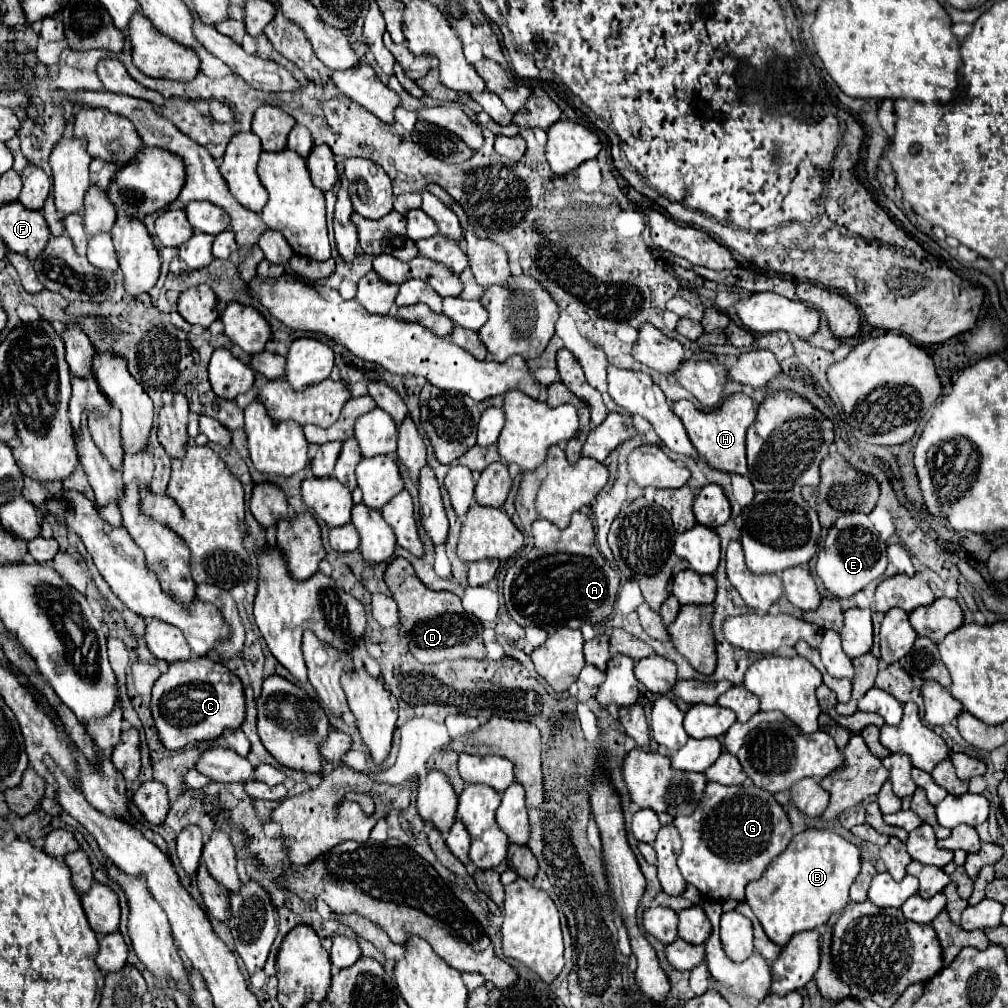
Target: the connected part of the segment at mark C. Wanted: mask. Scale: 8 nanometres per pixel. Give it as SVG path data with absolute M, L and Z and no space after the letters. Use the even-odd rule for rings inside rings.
M196 657L172 663L168 673L162 675L152 687L150 709L158 727L160 741L168 749L176 751L186 747L186 743L212 741L222 735L228 747L234 749L238 755L246 757L250 751L248 737L242 729L236 729L244 723L246 717L242 681L230 669L226 669L222 663L212 661L210 657Z

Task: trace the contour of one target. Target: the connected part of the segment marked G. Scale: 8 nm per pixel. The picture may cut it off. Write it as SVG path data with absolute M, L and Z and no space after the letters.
M708 783L700 807L696 807L690 817L676 817L674 825L684 843L678 857L682 877L704 897L714 901L744 901L746 885L760 879L794 837L782 805L778 805L772 793L754 785L726 787Z

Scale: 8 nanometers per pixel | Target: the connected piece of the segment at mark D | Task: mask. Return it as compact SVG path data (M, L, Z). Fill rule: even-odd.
M394 557L388 563L384 581L398 603L400 625L406 629L410 651L420 663L440 663L460 657L486 657L486 647L482 643L482 623L462 609L458 595L448 591L432 591L422 585L412 565L404 557Z

